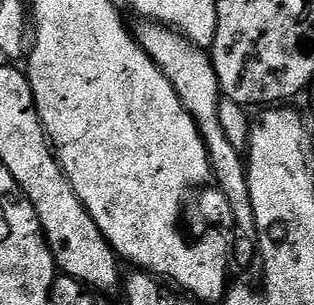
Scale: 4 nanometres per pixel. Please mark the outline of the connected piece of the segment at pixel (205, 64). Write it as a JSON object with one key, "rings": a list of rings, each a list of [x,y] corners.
{"rings":[[[151,21],[137,22],[134,34],[140,43],[141,49],[151,57],[154,65],[162,69],[162,73],[174,85],[174,93],[182,101],[182,105],[188,111],[190,118],[196,123],[204,144],[208,150],[208,170],[211,178],[216,178],[215,186],[219,194],[228,202],[232,210],[232,219],[236,222],[236,231],[240,236],[234,239],[234,263],[240,267],[248,267],[258,255],[256,238],[256,222],[254,221],[254,209],[250,201],[250,185],[248,184],[248,168],[245,156],[228,140],[224,132],[224,123],[220,120],[220,99],[222,100],[222,88],[218,85],[216,76],[216,64],[213,56],[203,47],[195,45],[170,27],[163,27],[160,23]]]}

